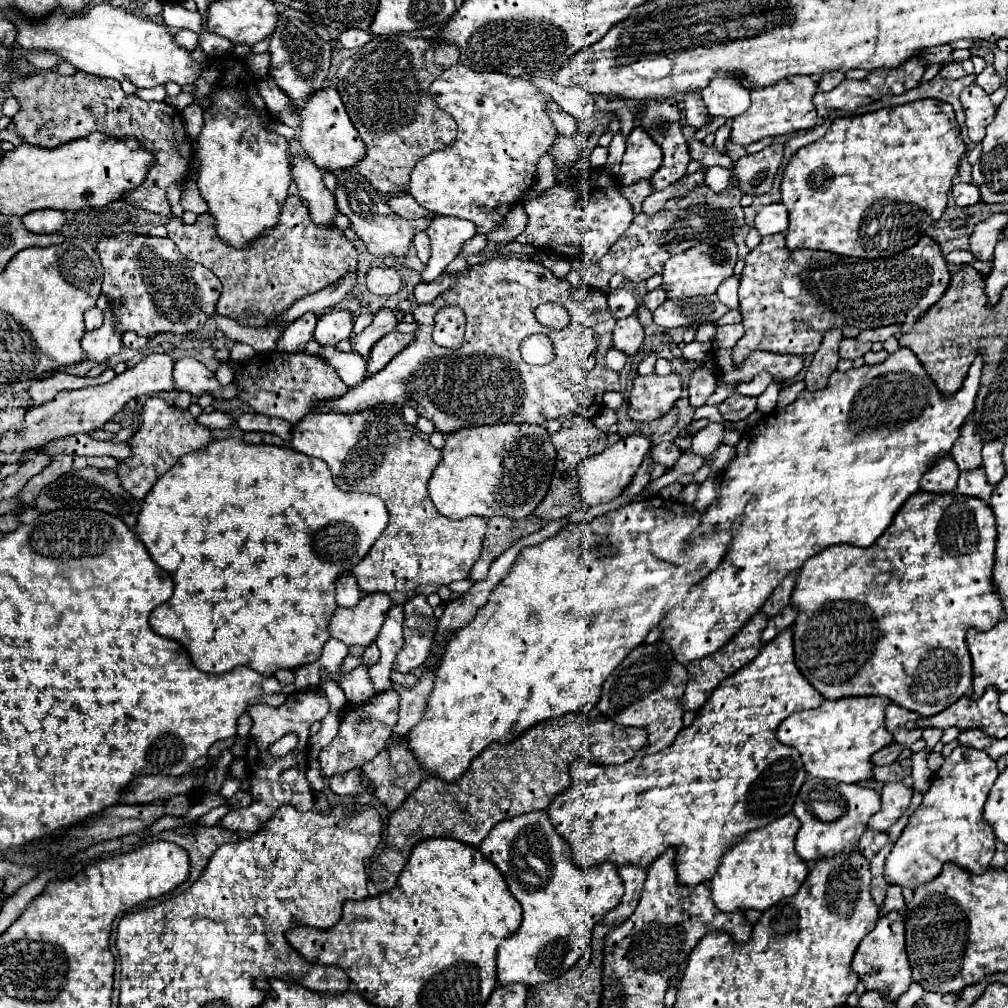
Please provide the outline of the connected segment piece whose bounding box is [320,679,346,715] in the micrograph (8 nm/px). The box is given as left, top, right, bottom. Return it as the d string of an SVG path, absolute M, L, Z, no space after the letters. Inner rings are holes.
M326 679L326 681L322 681L320 685L324 687L324 691L326 691L328 699L330 699L330 705L332 705L332 709L334 709L332 715L338 715L338 709L346 703L346 697L344 697L342 689L340 689L332 679Z

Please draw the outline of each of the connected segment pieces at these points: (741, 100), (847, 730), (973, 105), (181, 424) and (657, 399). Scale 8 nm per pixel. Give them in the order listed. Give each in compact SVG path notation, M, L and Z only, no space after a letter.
M718 75L712 83L702 91L702 99L712 117L728 117L744 113L750 107L750 91L740 83L738 77Z
M846 697L838 701L822 701L818 709L812 711L798 711L792 713L776 731L776 739L784 745L792 745L804 763L804 769L810 777L818 779L836 779L842 783L856 783L866 781L872 777L872 763L870 757L892 743L892 735L884 727L884 709L890 705L888 697Z
M976 83L960 93L960 101L966 113L968 137L974 143L980 143L986 135L986 125L992 123L996 117L996 105L990 101L988 93Z
M150 397L140 417L142 417L142 427L128 441L132 445L134 457L128 461L120 461L120 467L116 471L122 487L136 499L144 499L146 493L154 487L154 483L170 469L170 465L176 465L180 457L192 451L200 451L212 441L210 429L198 425L192 419L190 411L170 407L160 397Z
M656 373L648 377L638 375L630 393L628 417L648 421L660 419L674 407L680 393L682 383L674 373L670 373L668 377L660 377Z

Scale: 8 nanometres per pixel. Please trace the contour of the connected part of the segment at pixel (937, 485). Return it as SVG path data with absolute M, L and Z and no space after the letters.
M946 455L942 457L920 481L920 491L928 491L928 493L954 493L956 489L956 481L960 475L960 469L954 461L950 461L952 457Z

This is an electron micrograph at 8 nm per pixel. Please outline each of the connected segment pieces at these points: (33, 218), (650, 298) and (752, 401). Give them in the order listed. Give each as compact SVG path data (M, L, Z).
M40 209L24 215L22 223L32 233L56 233L66 223L66 215L56 209Z
M658 287L658 289L654 289L654 291L650 291L650 293L646 293L644 295L644 299L642 299L642 305L644 307L648 307L650 311L654 311L658 305L662 305L666 301L666 293L664 293L664 289L662 287Z
M730 395L722 405L718 405L718 409L726 421L742 421L756 411L756 397Z

